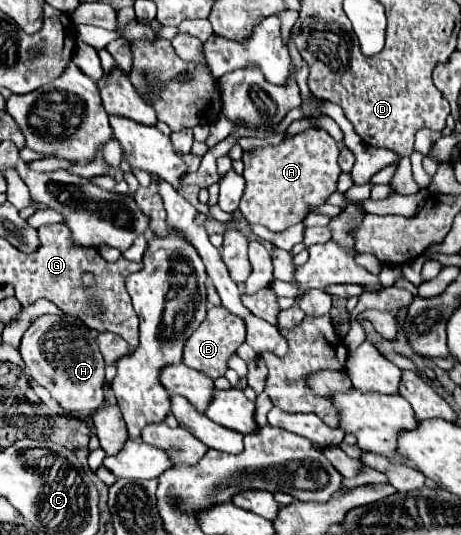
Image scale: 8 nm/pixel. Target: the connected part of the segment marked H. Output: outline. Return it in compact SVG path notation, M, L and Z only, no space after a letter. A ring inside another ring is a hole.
M40 316L24 332L20 356L30 376L70 412L92 412L104 402L104 360L96 350L94 332L74 316Z

